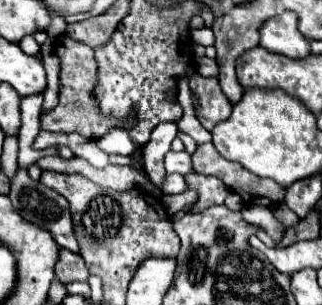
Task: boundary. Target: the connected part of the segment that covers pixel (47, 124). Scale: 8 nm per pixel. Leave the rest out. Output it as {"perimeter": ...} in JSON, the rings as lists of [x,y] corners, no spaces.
{"perimeter":[[[59,35],[55,39],[55,55],[61,61],[61,87],[59,87],[59,103],[57,107],[43,111],[39,121],[41,129],[47,131],[65,131],[65,133],[81,133],[87,139],[99,139],[113,127],[131,127],[133,119],[129,119],[127,125],[121,125],[117,121],[109,121],[97,113],[97,103],[93,99],[93,87],[97,83],[97,61],[93,57],[93,49],[85,43],[71,39],[69,35]]]}

